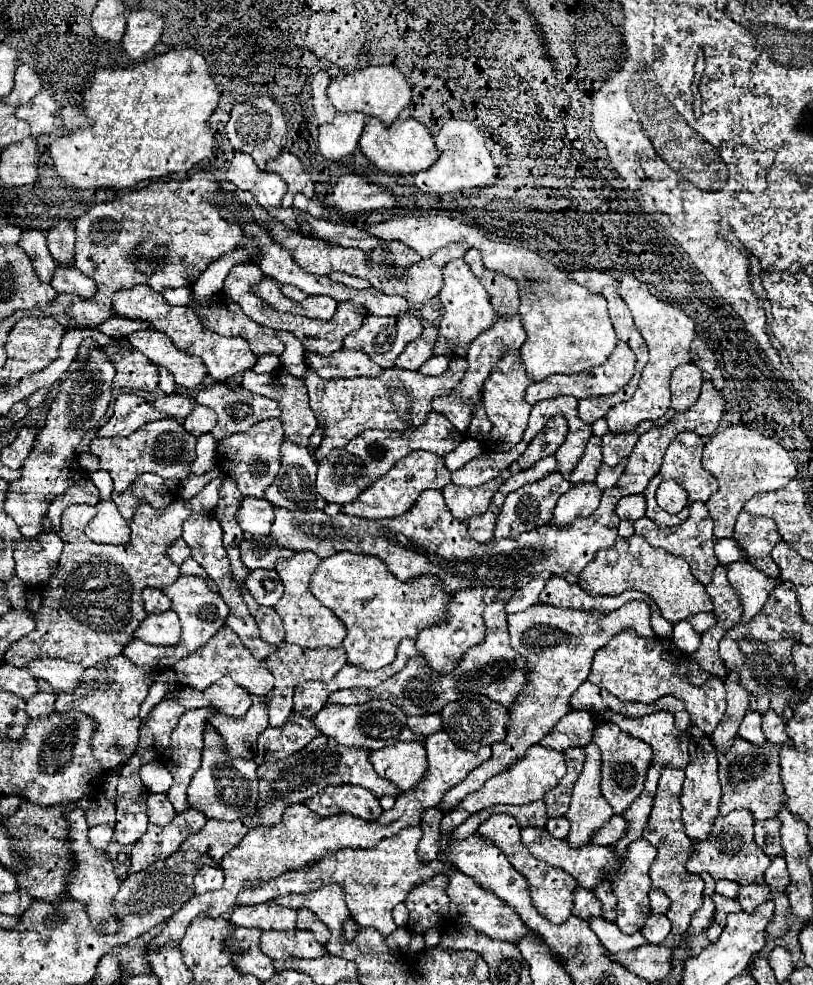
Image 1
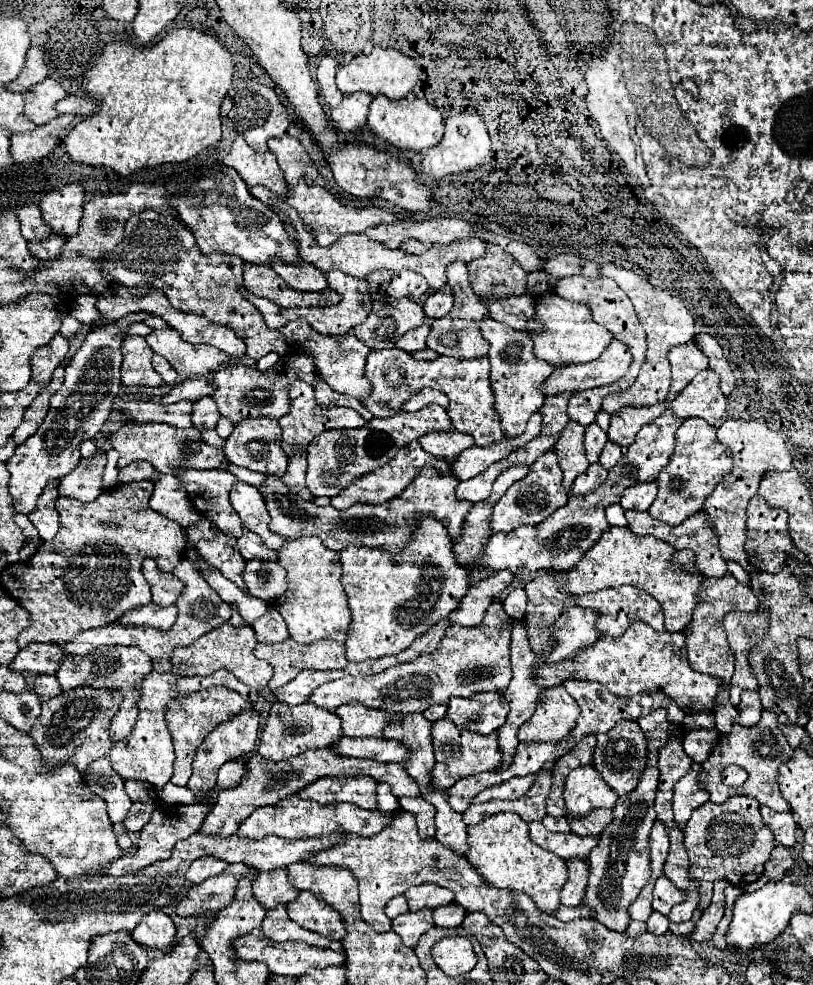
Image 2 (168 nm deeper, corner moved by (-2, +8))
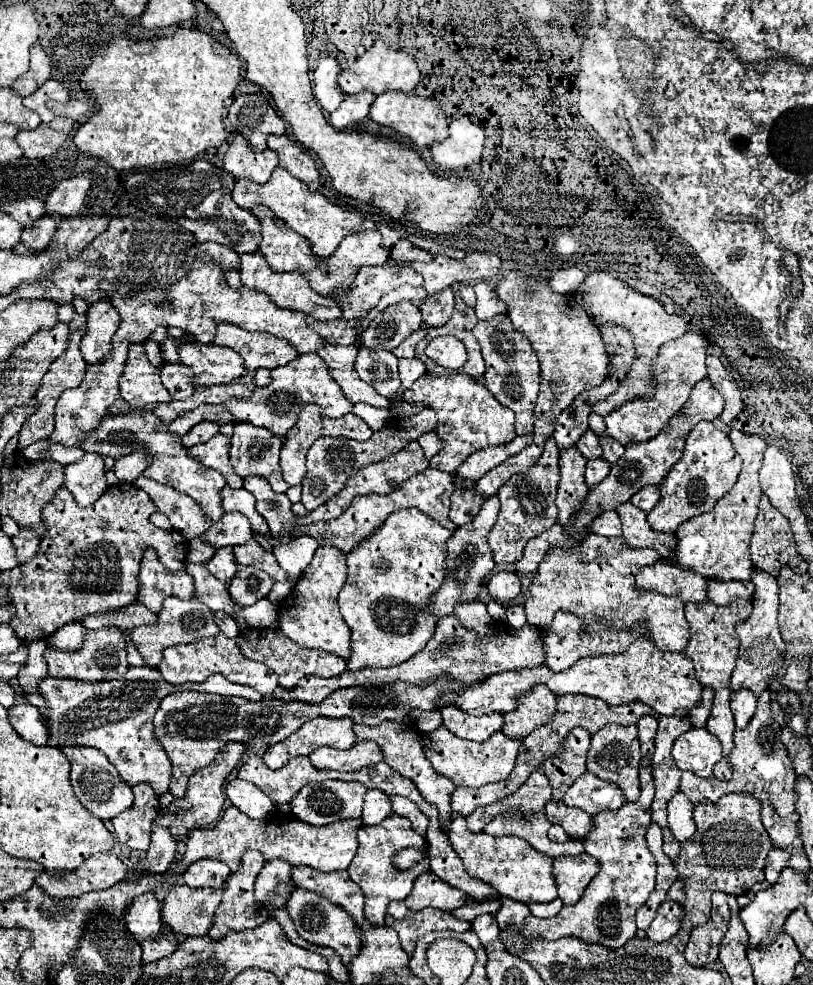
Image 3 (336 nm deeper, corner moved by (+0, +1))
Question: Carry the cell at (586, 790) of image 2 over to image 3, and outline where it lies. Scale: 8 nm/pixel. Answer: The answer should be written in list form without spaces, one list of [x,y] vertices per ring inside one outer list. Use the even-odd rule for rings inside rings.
[[[585,772],[567,790],[563,802],[567,806],[581,808],[587,814],[595,816],[603,810],[619,810],[627,802],[627,798],[617,784],[605,782],[605,780],[597,778],[595,774]]]

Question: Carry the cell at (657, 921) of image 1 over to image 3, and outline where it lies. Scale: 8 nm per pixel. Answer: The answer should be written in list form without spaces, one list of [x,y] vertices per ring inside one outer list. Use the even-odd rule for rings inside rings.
[[[665,900],[659,906],[659,912],[657,912],[655,920],[651,922],[651,926],[647,930],[647,936],[653,942],[669,940],[679,932],[681,920],[683,920],[683,908],[679,904],[675,904],[675,902],[671,902],[671,900]]]

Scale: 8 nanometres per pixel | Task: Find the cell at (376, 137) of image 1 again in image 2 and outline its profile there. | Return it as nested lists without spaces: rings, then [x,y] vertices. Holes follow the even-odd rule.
[[[375,97],[369,109],[369,129],[385,139],[389,145],[403,149],[403,151],[415,151],[425,153],[425,149],[439,145],[443,139],[443,117],[441,111],[427,101],[421,101],[417,97],[413,99],[401,99],[401,101],[389,101],[387,97]]]

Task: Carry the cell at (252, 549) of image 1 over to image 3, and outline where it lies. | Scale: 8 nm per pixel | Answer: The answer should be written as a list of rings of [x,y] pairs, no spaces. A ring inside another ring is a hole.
[[[249,540],[247,544],[241,544],[241,546],[235,546],[233,550],[235,554],[235,562],[239,566],[255,566],[263,572],[267,572],[273,580],[279,580],[279,582],[287,582],[289,576],[287,572],[283,572],[275,560],[275,556],[271,552],[265,552],[257,540]]]

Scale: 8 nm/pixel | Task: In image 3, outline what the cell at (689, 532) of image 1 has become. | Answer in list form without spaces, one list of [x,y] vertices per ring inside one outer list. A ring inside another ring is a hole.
[[[631,502],[619,504],[617,514],[623,524],[623,538],[631,548],[653,548],[657,550],[663,558],[673,556],[675,552],[675,536],[667,536],[661,532],[655,532],[649,528],[647,514],[641,512],[637,506]]]

